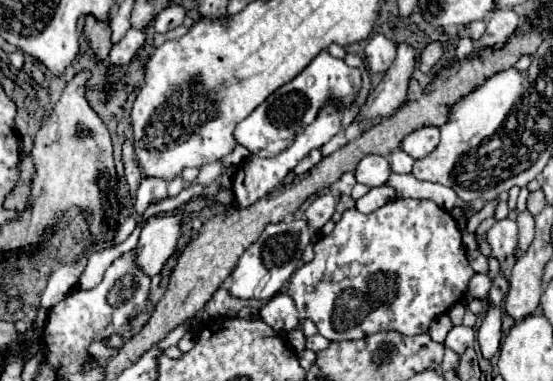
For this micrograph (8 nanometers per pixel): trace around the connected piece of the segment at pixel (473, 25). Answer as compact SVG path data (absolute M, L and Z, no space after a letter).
M484 20L482 22L470 22L470 24L462 26L462 28L458 28L458 38L470 38L470 40L476 42L484 34L484 30L486 30Z

